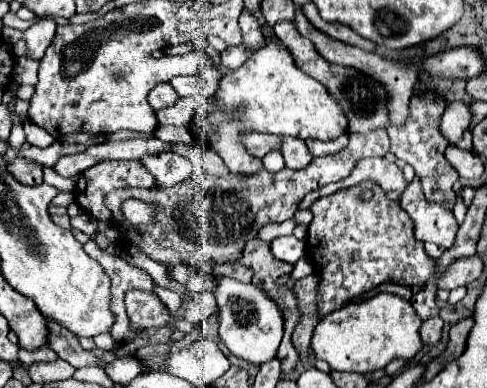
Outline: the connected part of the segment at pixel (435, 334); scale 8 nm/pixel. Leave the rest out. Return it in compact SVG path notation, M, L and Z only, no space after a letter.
M436 315L436 317L430 317L426 321L422 321L422 327L420 327L420 337L424 343L428 345L436 345L440 341L440 333L442 333L442 319Z

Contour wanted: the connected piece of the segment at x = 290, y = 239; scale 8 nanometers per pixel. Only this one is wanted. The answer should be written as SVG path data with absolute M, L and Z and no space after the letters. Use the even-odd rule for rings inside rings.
M288 235L288 237L276 237L272 243L270 243L270 251L276 259L280 261L286 261L286 263L296 263L298 259L302 259L304 255L304 243L300 243L294 235Z

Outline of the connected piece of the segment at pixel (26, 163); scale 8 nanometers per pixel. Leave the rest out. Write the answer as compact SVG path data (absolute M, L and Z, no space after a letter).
M16 157L8 167L10 167L10 173L14 173L14 177L24 185L40 185L43 183L44 167L36 161Z

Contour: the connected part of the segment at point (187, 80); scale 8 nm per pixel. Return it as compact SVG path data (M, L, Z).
M174 77L174 79L170 81L170 85L174 87L174 91L176 91L180 97L188 97L188 95L194 95L194 93L196 93L194 77Z

